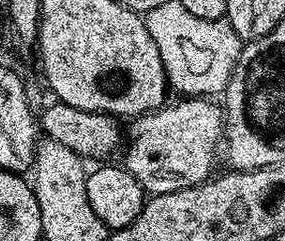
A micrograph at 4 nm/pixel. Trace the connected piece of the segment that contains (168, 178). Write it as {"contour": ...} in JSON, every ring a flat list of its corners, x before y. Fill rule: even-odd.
{"contour":[[181,97,178,103,166,102,157,111,150,111,148,115,138,115,127,127,127,142,123,147,125,160,123,166,139,181,139,185,149,195,159,193,175,193,179,189,187,189,205,182,214,174,213,166,219,163,219,148,223,143,223,111,220,106,213,104,209,97]]}

